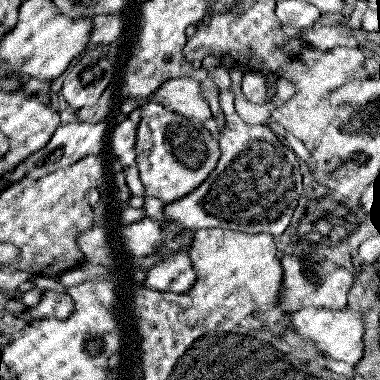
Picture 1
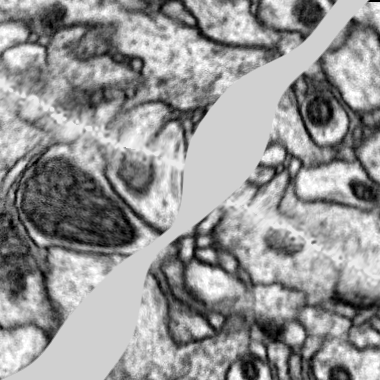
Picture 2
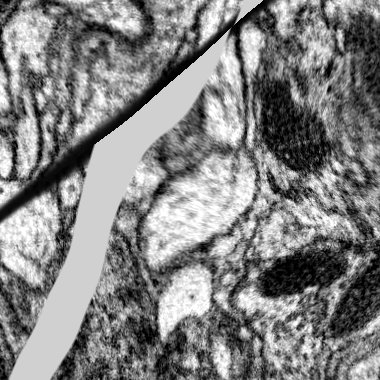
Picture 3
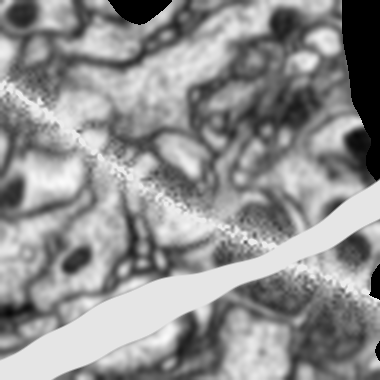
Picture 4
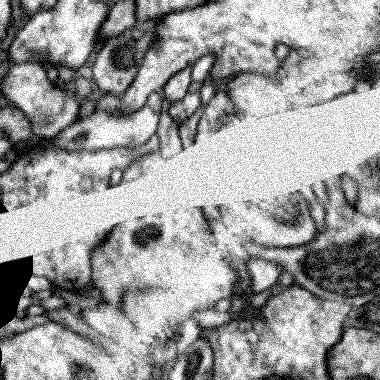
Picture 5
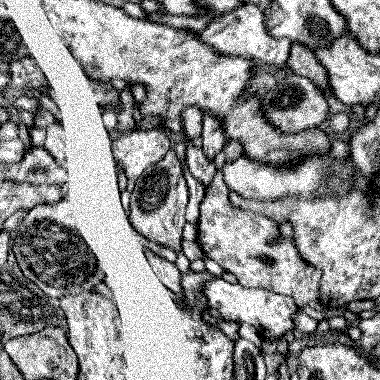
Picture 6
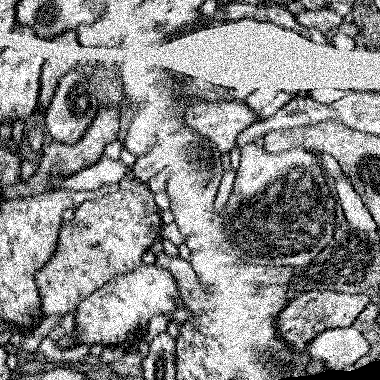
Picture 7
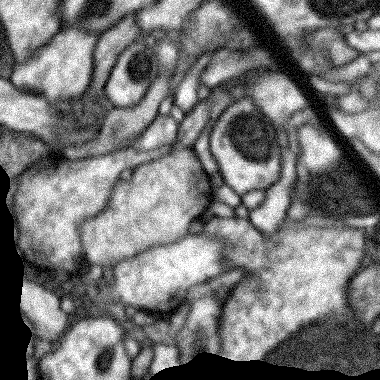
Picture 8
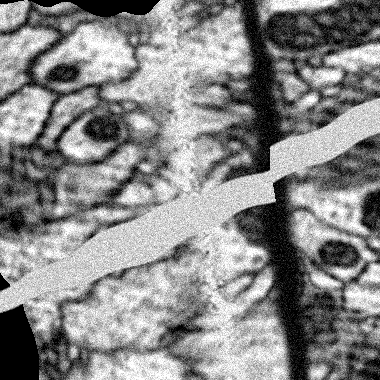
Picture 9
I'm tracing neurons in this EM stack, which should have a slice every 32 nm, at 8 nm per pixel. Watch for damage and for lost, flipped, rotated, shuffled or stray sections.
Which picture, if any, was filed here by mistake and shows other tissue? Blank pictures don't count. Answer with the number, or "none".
3

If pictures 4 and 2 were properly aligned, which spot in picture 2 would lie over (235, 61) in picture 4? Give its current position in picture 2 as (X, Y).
(104, 42)

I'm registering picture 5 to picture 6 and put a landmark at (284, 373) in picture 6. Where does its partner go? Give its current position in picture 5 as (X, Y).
(142, 378)

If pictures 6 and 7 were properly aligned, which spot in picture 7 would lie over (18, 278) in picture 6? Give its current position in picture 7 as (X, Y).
(341, 241)

